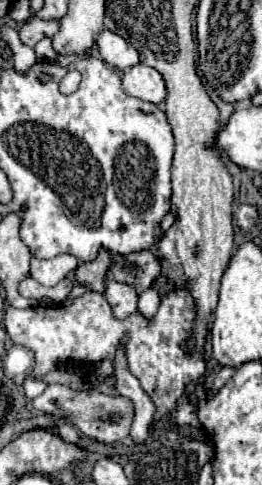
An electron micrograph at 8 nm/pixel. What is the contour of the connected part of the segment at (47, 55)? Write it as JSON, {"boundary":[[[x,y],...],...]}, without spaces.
{"boundary":[[[42,39],[42,41],[34,47],[34,51],[36,51],[36,59],[56,59],[56,57],[58,57],[56,51],[52,49],[52,41],[50,41],[50,39]]]}

